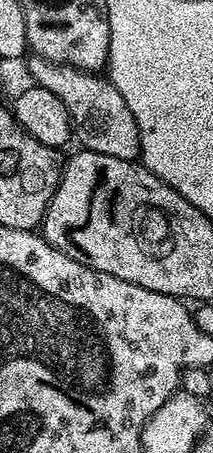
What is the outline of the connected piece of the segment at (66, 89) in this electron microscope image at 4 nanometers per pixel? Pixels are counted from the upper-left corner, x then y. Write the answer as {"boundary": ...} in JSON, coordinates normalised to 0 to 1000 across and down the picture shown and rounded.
{"boundary":[[[188,126],[131,132],[136,166],[169,190],[239,196],[296,232],[315,232],[324,265],[366,316],[404,333],[502,338],[502,347],[563,351],[643,351],[662,338],[662,296],[634,276],[634,258],[615,241],[596,241],[596,223],[577,223],[577,205],[540,196],[540,188],[488,163],[427,157],[376,157],[366,148],[244,139]]]}

